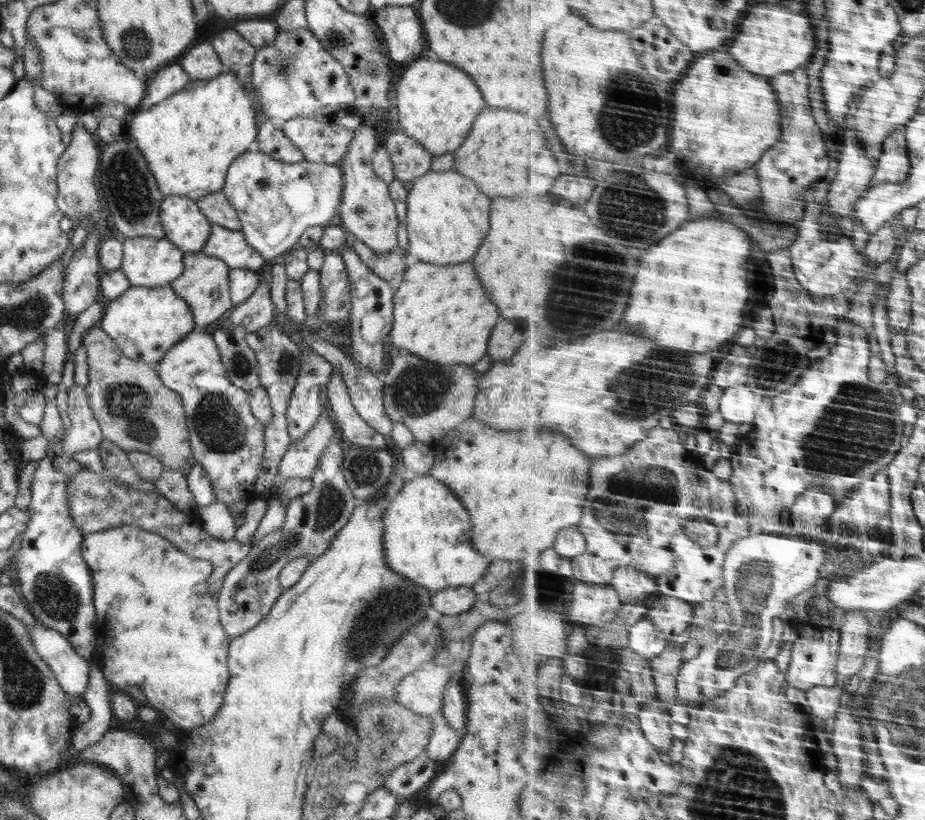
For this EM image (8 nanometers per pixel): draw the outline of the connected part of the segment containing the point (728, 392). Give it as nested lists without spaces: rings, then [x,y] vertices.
[[[735,386],[725,390],[721,411],[725,419],[743,427],[754,424],[761,399],[749,386]]]

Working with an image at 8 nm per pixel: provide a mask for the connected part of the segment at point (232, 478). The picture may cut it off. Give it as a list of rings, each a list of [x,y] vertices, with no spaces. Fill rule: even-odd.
[[[203,329],[190,331],[182,340],[166,351],[162,360],[156,364],[156,370],[158,370],[162,384],[177,392],[182,401],[184,410],[186,410],[186,424],[193,457],[210,477],[217,501],[228,506],[239,500],[248,500],[249,502],[259,498],[255,482],[260,474],[265,451],[265,425],[252,414],[249,391],[232,384],[227,377],[219,348],[213,341],[213,336],[204,332]]]

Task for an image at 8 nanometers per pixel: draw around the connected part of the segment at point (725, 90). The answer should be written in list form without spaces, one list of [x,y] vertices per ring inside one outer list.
[[[729,46],[710,56],[699,55],[684,78],[675,84],[676,124],[672,150],[678,154],[680,162],[688,166],[688,170],[694,168],[707,178],[712,175],[734,177],[763,160],[763,156],[780,142],[783,135],[782,104],[774,82],[770,82],[766,76],[758,76],[742,68],[729,52]]]

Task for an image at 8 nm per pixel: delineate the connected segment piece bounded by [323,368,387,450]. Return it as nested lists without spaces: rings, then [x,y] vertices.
[[[334,368],[323,395],[330,398],[332,408],[330,414],[342,430],[346,446],[356,445],[386,450],[384,434],[376,432],[365,420],[362,420],[351,403],[342,375],[338,371],[334,371]]]

